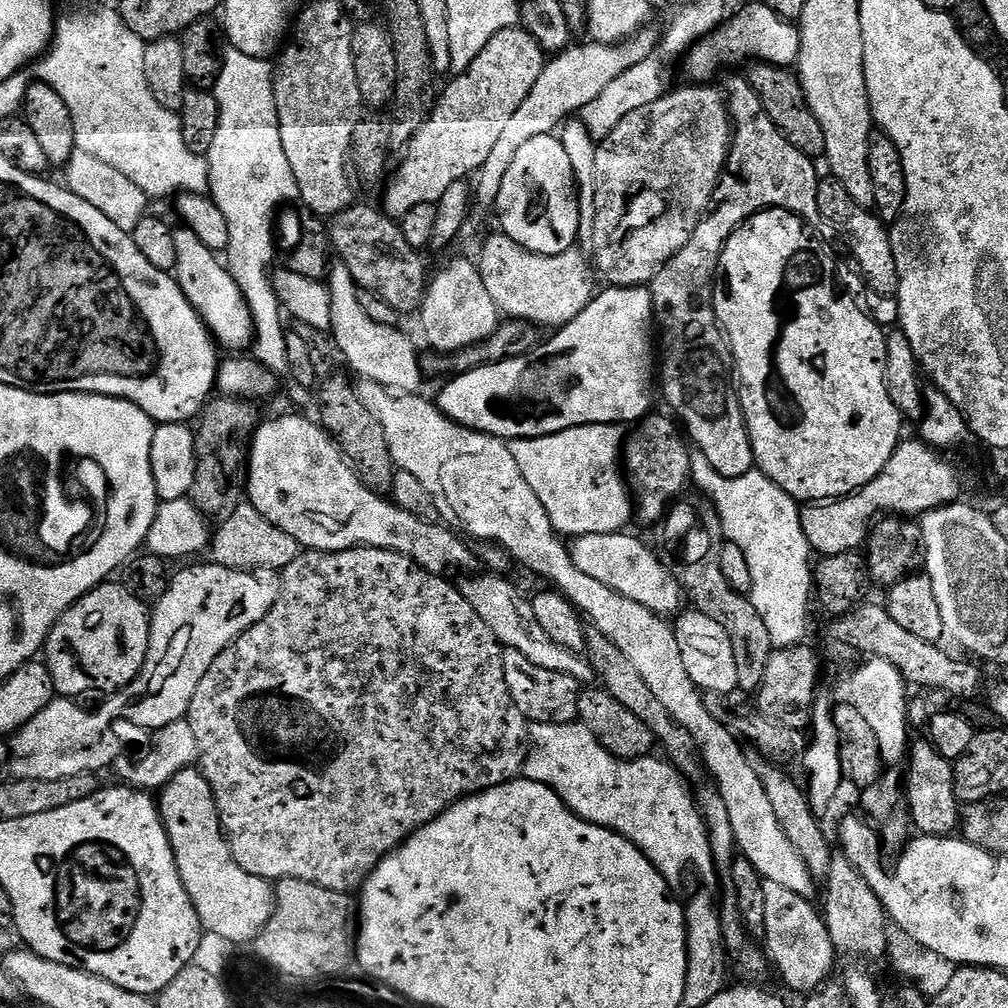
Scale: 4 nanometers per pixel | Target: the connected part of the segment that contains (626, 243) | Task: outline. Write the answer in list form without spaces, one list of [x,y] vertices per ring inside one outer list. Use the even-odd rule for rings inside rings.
[[[716,86],[688,87],[692,88],[680,88],[677,92],[675,90],[669,91],[667,95],[660,96],[656,102],[651,102],[650,105],[626,115],[626,118],[623,118],[622,122],[618,123],[618,126],[614,128],[607,138],[599,141],[596,149],[598,174],[596,175],[594,238],[590,248],[591,251],[596,251],[594,264],[599,275],[603,279],[605,276],[609,285],[618,288],[639,288],[651,285],[652,279],[662,270],[662,266],[666,266],[666,262],[670,262],[670,258],[674,258],[674,254],[678,254],[678,250],[682,250],[682,246],[686,246],[686,242],[690,242],[698,222],[711,205],[716,184],[720,181],[721,174],[724,173],[724,163],[728,160],[728,149],[732,147],[732,130],[734,127],[727,99],[723,91]]]

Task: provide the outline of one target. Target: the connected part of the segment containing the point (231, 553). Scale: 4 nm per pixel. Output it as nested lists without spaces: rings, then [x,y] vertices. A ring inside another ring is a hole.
[[[243,503],[230,514],[230,518],[219,521],[220,528],[211,533],[210,553],[211,559],[220,564],[223,568],[238,570],[239,572],[251,572],[253,570],[282,570],[294,562],[301,554],[301,547],[298,541],[290,538],[286,530],[278,530],[274,522],[266,522],[258,510],[250,503]]]

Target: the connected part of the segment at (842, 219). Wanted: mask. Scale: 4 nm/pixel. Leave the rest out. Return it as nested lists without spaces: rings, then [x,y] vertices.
[[[835,178],[827,179],[821,179],[816,186],[821,221],[825,225],[828,223],[844,239],[845,246],[852,251],[852,256],[856,259],[861,274],[868,279],[867,291],[884,296],[899,297],[900,279],[898,278],[898,266],[894,262],[894,250],[889,229],[876,217],[873,209],[858,206],[858,202],[854,202],[854,198],[850,198],[850,194],[846,194],[846,186],[842,186],[842,182],[838,182]]]

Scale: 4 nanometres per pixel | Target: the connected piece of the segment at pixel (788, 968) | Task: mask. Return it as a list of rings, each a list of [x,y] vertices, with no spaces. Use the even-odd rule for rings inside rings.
[[[764,880],[764,888],[766,920],[762,940],[766,945],[766,955],[794,991],[811,993],[814,986],[823,985],[833,975],[832,967],[836,962],[838,964],[838,955],[832,945],[825,917],[818,911],[817,905],[816,908],[812,905],[809,897],[794,894],[794,890],[778,886],[778,882]]]

